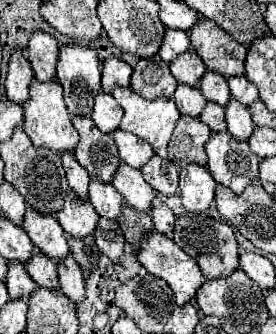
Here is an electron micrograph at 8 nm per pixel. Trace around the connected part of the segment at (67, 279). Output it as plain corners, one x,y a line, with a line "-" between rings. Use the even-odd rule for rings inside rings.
72,253
68,255
68,259
60,261
56,267
58,267
60,289
64,291
64,295
68,295
68,299
72,301
72,305
80,303
80,301
86,297
86,291
84,291
84,277
82,277
80,265
72,259

